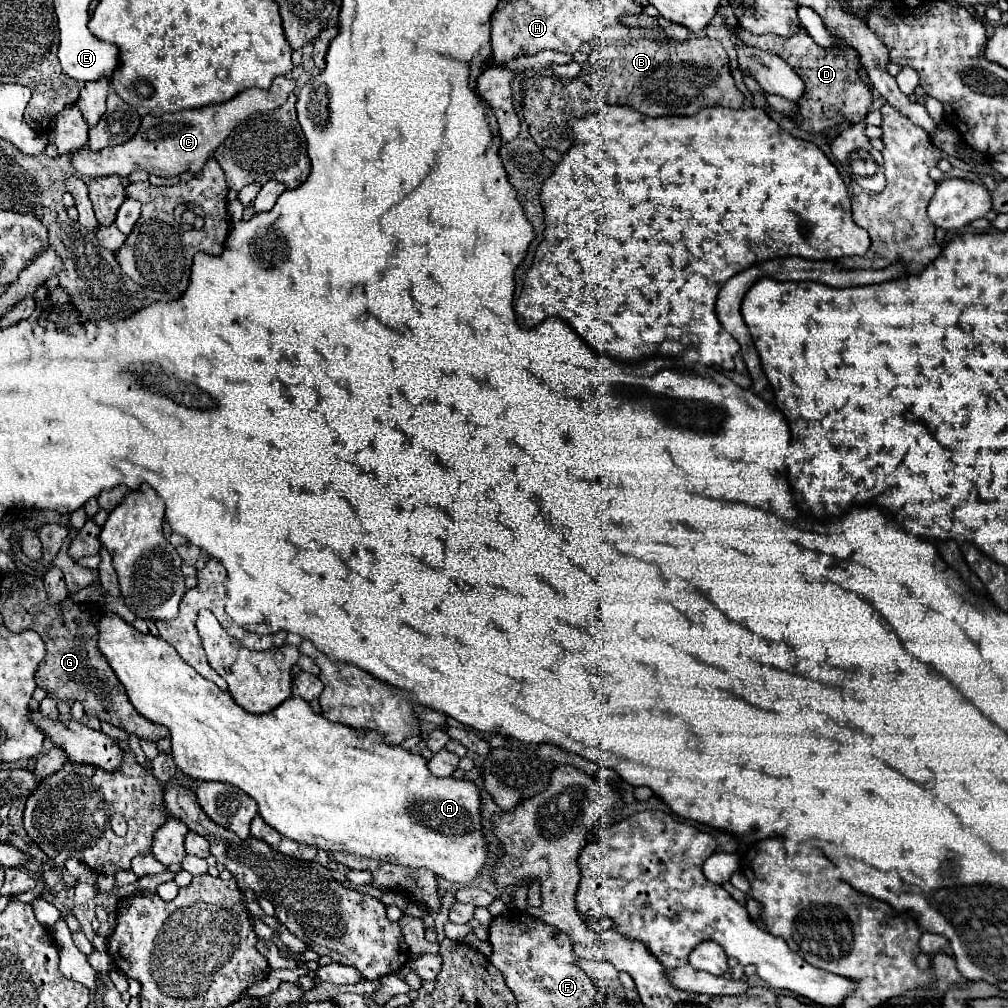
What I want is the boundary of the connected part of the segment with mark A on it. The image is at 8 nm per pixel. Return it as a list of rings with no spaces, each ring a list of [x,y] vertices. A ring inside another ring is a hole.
[[[105,613],[105,617],[99,621],[99,649],[107,657],[109,665],[113,667],[115,675],[119,677],[119,681],[125,685],[133,707],[141,715],[145,715],[147,719],[153,719],[153,723],[161,723],[161,725],[165,725],[171,731],[171,749],[173,749],[177,767],[181,767],[183,773],[191,775],[197,781],[225,781],[225,783],[237,785],[241,791],[245,791],[249,797],[253,797],[257,801],[257,805],[261,809],[261,817],[265,819],[265,823],[271,825],[281,835],[285,835],[287,839],[293,839],[297,843],[315,845],[315,847],[319,847],[319,849],[323,849],[327,853],[341,851],[341,853],[353,853],[353,855],[361,855],[361,857],[379,859],[379,861],[393,863],[393,865],[413,867],[413,869],[421,869],[423,867],[423,869],[433,871],[437,877],[443,877],[443,879],[447,879],[451,883],[457,883],[457,885],[473,885],[473,883],[479,881],[481,869],[489,861],[489,843],[487,843],[487,839],[483,835],[483,825],[481,825],[481,793],[479,793],[479,789],[477,789],[477,785],[473,781],[455,779],[455,777],[435,777],[435,775],[431,775],[431,771],[427,767],[427,759],[423,755],[409,753],[401,745],[385,743],[385,735],[379,733],[379,731],[363,731],[363,729],[349,727],[345,723],[333,723],[323,713],[315,713],[311,709],[311,705],[303,697],[289,697],[277,709],[273,709],[269,713],[263,713],[263,715],[245,713],[233,701],[229,691],[221,691],[213,681],[203,679],[193,667],[189,667],[181,659],[181,655],[175,651],[175,647],[171,647],[161,637],[143,635],[131,623],[123,621],[115,613]]]

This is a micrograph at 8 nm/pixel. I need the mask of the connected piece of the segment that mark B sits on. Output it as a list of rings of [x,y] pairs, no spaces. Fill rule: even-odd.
[[[693,37],[687,43],[669,41],[665,47],[659,47],[653,39],[639,39],[627,45],[617,47],[595,47],[589,53],[587,63],[583,63],[577,77],[545,77],[539,75],[535,79],[527,79],[523,113],[529,125],[529,133],[535,143],[543,147],[553,147],[565,153],[571,143],[567,121],[575,117],[587,117],[589,113],[597,113],[601,103],[605,105],[631,105],[639,113],[661,117],[661,115],[693,115],[703,107],[743,107],[743,93],[737,89],[729,55],[717,39],[709,37]],[[545,115],[555,117],[555,121],[563,123],[563,131],[557,131]]]

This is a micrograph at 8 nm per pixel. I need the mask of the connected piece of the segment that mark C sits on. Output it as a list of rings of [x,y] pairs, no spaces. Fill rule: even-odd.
[[[279,75],[273,79],[271,89],[267,91],[245,89],[227,103],[207,105],[201,109],[185,109],[179,113],[165,113],[161,117],[147,115],[141,119],[141,125],[131,141],[115,147],[105,147],[103,151],[97,153],[83,147],[69,155],[71,165],[83,177],[107,177],[107,175],[127,177],[133,171],[147,171],[157,177],[177,177],[181,173],[197,173],[201,171],[205,161],[213,155],[213,149],[227,139],[229,129],[233,129],[239,121],[243,121],[255,111],[277,109],[281,103],[285,103],[295,85],[297,85],[295,79]]]

